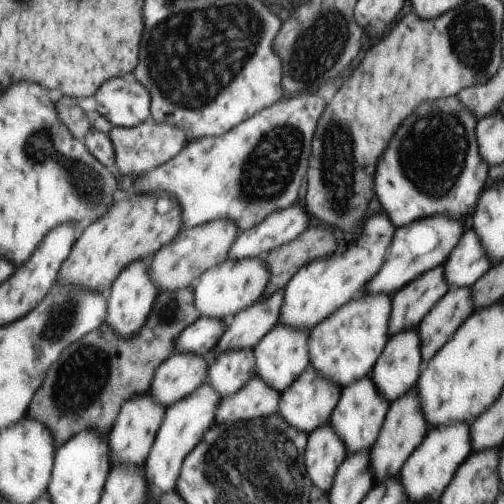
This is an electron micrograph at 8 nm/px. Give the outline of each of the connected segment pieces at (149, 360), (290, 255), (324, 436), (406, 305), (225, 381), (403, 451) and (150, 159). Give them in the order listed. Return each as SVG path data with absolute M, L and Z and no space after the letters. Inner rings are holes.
M192 285L183 290L175 290L175 292L160 292L152 315L137 336L123 338L108 323L97 328L96 331L89 332L83 340L77 340L71 346L67 346L63 350L61 358L57 360L57 364L53 364L49 368L44 384L40 386L40 390L33 397L29 415L41 420L52 430L57 447L68 443L73 436L85 430L97 430L97 432L101 432L101 436L108 436L117 417L121 414L124 404L133 396L150 392L161 364L176 353L177 338L200 318L201 310L197 308L196 304L196 288L195 285Z
M311 226L297 240L273 249L267 258L272 279L264 297L273 296L275 292L284 290L301 268L313 260L331 258L339 250L340 245L333 232L327 226Z
M331 422L308 435L305 460L316 494L332 490L336 474L346 458L347 445Z
M444 267L424 272L392 295L392 314L388 323L389 334L416 329L423 318L448 292Z
M253 348L229 350L210 363L208 381L225 398L243 390L256 372L257 356Z
M417 384L413 388L409 388L407 394L391 403L384 424L380 428L376 442L372 444L369 452L369 466L371 466L371 474L374 480L385 480L389 476L395 476L400 471L401 464L405 462L405 458L415 450L415 446L421 442L421 438L425 436L425 422L419 414L417 408L417 396L415 396Z
M153 117L136 127L114 127L110 132L113 144L116 148L117 164L116 173L125 176L151 172L162 164L168 163L175 158L185 145L190 143L189 136L183 128L177 128L175 124L159 124Z

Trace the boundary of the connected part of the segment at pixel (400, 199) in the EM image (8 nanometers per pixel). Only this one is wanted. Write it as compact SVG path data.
M453 95L421 104L421 108L417 108L417 112L413 112L413 116L409 116L401 128L397 128L397 136L393 136L389 152L385 152L385 156L381 156L381 164L377 164L376 184L381 212L396 228L427 216L445 214L457 220L472 214L485 186L488 169L476 142L477 123L477 116L473 116L473 112L465 108L464 102Z

